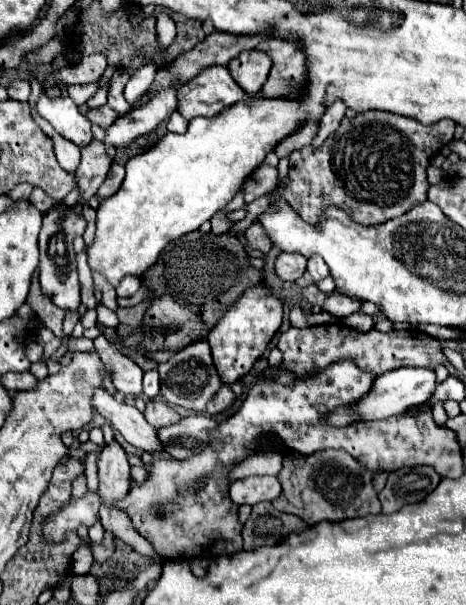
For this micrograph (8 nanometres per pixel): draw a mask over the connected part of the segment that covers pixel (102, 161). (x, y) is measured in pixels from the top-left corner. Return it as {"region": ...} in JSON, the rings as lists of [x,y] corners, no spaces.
{"region":[[[93,142],[91,146],[81,150],[81,164],[75,170],[75,178],[79,184],[79,196],[81,196],[81,206],[89,202],[89,198],[97,192],[101,182],[107,178],[111,158],[105,154],[105,146],[101,142]]]}

